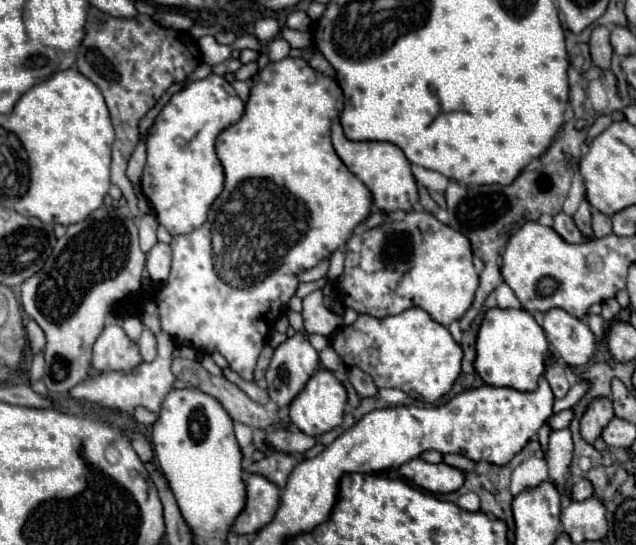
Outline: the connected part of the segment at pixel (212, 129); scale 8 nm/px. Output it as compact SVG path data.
M209 74L175 92L157 114L147 136L147 162L141 190L169 234L189 234L199 228L213 200L223 190L223 166L215 154L215 138L243 116L243 100L223 76Z

